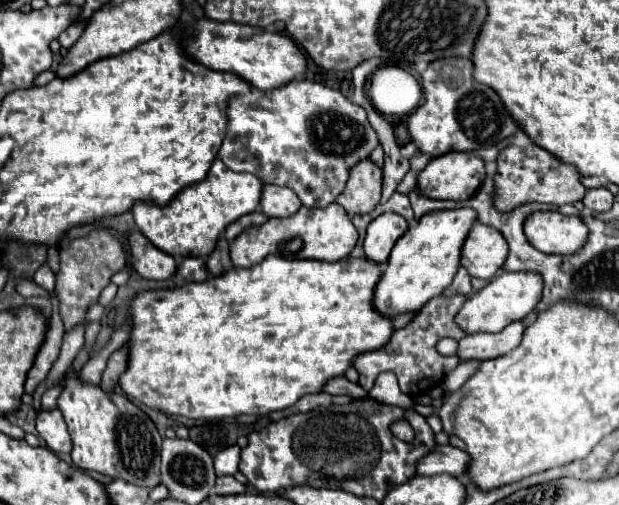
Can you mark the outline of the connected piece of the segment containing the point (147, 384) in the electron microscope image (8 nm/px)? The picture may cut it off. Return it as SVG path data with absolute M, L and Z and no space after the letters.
M265 257L259 265L251 269L231 269L225 275L213 277L209 281L203 281L199 285L183 285L175 289L159 289L159 291L143 291L139 293L131 303L131 317L133 331L129 337L131 351L129 351L129 365L127 371L119 377L119 385L123 393L133 401L141 401L161 413L167 415L183 415L189 419L223 419L223 417L235 417L241 413L251 415L269 415L273 411L283 411L291 407L297 399L301 399L307 393L321 393L321 389L327 385L329 379L343 377L347 369L353 367L353 361L357 355L381 349L387 345L393 333L393 319L381 315L373 305L373 293L375 285L379 283L381 269L379 263L371 263L367 257L345 257L335 263L317 261L317 259L281 259L281 257Z

